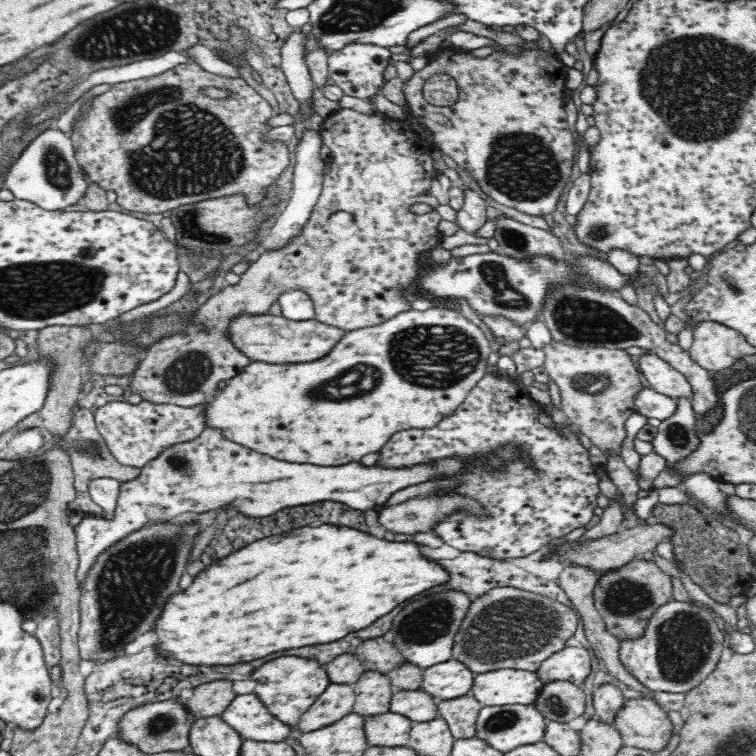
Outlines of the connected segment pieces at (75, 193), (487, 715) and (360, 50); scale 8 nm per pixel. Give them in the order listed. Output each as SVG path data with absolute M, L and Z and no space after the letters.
M54 125L40 132L9 167L5 176L5 188L8 188L16 199L27 200L44 210L62 210L76 204L88 190L88 179L73 149L68 133L62 133Z
M504 704L486 706L479 710L475 726L475 736L485 740L498 752L507 753L524 744L536 744L544 740L548 719L532 704Z
M348 44L340 50L329 53L327 65L328 76L332 84L339 86L348 95L359 99L374 97L384 86L384 70L391 59L388 48L372 44Z

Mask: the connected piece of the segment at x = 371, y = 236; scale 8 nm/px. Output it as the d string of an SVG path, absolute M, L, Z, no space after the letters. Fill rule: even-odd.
M348 108L339 109L326 116L317 131L323 144L330 149L328 162L331 165L330 170L323 176L321 195L308 222L285 245L264 251L258 260L241 274L237 284L223 284L222 290L200 306L194 322L184 332L160 339L147 348L129 385L132 392L142 395L142 400L190 408L203 404L210 396L214 396L218 390L218 382L230 380L253 362L232 343L229 336L231 321L239 317L268 315L272 303L286 290L306 292L315 307L315 320L344 331L377 326L400 312L411 310L408 308L408 301L402 300L400 294L413 283L418 274L418 256L422 252L430 252L442 237L438 232L441 215L435 209L439 203L436 197L429 193L432 179L440 172L426 170L420 160L424 148L429 151L432 149L431 142L415 132L404 120L392 119L379 112L367 115ZM416 202L429 204L433 209L416 215L410 211L410 206ZM336 212L350 212L354 215L352 230L334 230L334 226L330 224L330 216Z

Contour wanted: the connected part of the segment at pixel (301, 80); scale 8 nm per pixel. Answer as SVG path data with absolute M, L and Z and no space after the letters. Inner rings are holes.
M299 28L294 30L286 40L284 46L280 48L280 56L282 57L282 70L290 83L290 89L294 97L298 100L300 121L310 118L315 112L311 108L313 103L313 89L317 87L310 78L310 73L305 63L303 52L308 41L308 33L301 31Z

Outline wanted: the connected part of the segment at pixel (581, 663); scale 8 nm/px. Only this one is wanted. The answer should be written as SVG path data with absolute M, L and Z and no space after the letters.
M565 646L539 666L537 675L543 683L568 681L581 685L590 674L590 654L584 646Z

